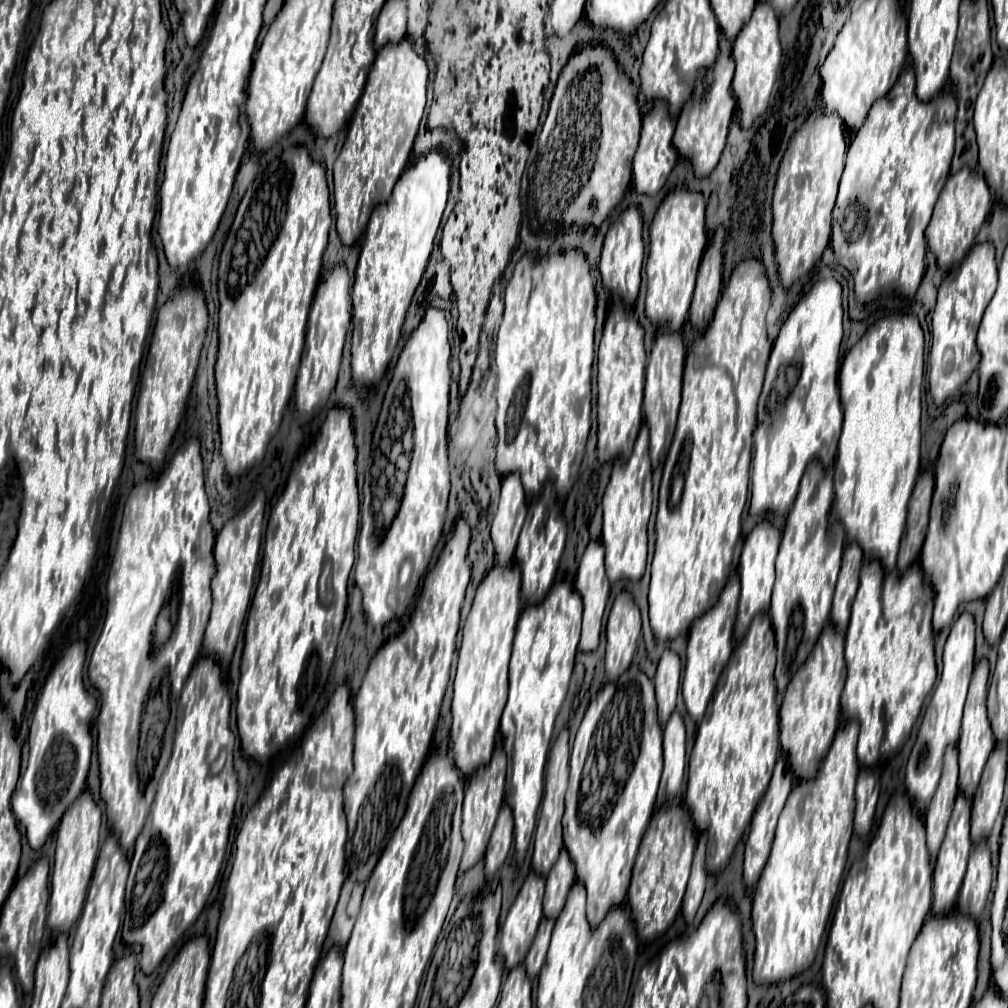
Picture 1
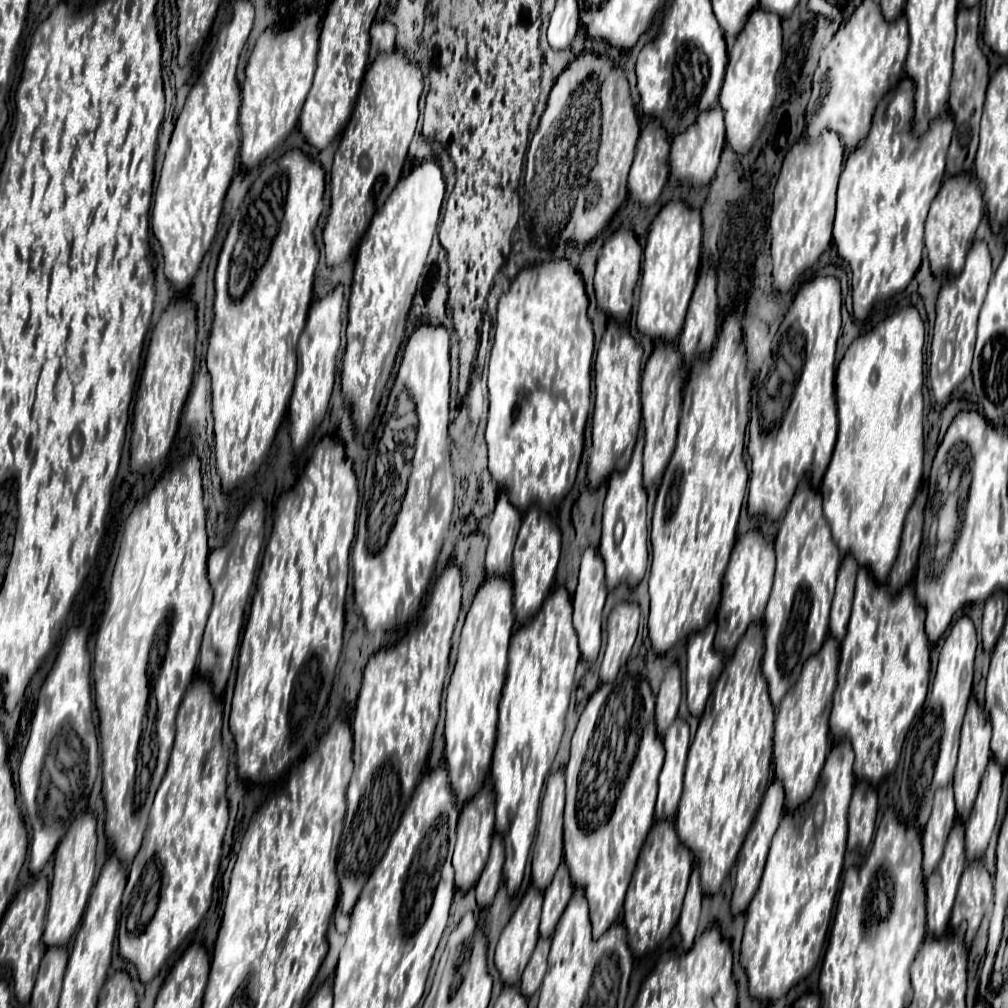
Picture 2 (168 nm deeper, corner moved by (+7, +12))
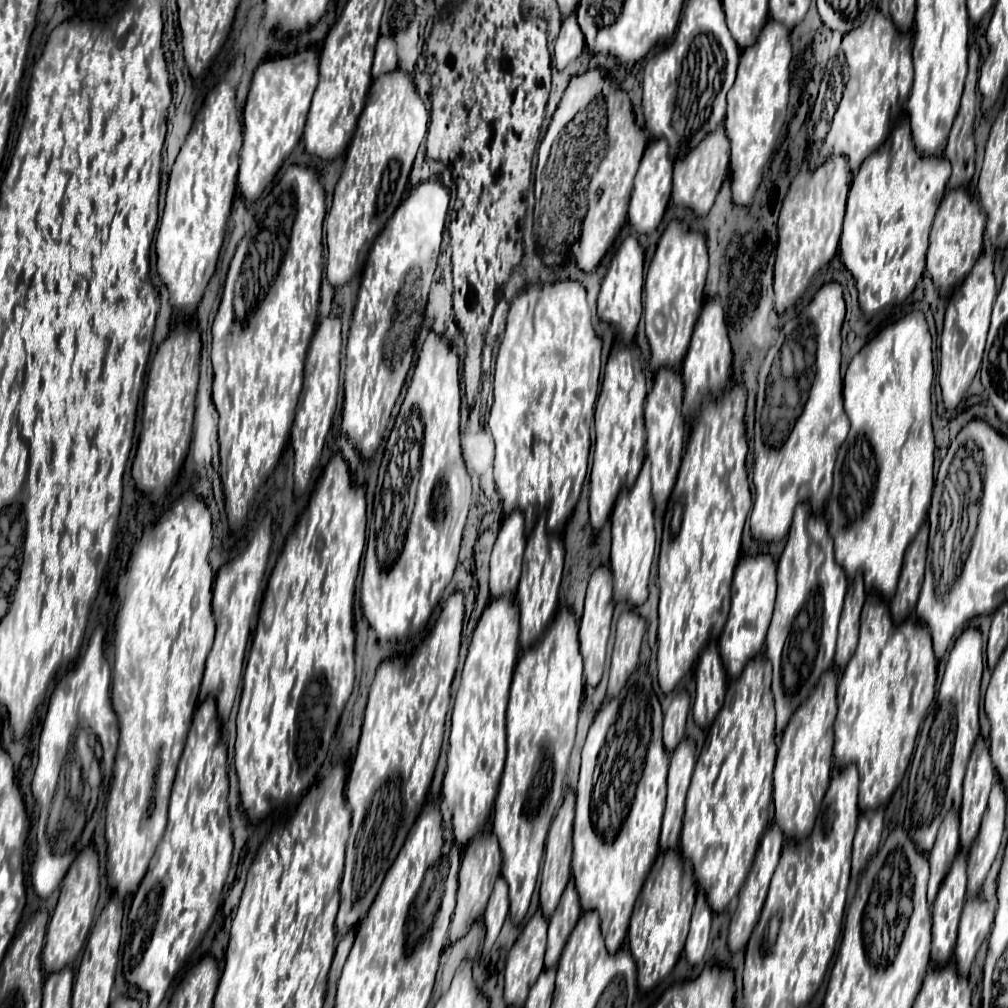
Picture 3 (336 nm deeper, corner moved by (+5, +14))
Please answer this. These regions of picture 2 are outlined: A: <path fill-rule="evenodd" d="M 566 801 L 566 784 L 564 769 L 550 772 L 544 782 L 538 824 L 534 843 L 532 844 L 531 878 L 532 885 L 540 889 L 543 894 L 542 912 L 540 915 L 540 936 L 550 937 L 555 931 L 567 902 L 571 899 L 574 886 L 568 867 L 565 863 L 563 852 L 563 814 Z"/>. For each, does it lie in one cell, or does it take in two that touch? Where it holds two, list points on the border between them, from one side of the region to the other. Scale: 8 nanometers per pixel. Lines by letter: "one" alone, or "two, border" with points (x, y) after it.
A: two, border (562, 859), (552, 876), (543, 892)

